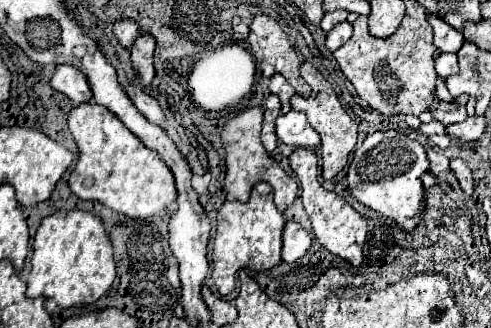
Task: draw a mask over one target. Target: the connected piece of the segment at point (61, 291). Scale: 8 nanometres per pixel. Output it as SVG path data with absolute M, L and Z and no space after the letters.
M67 211L67 213L55 213L47 219L41 221L35 239L33 239L33 259L31 259L31 273L27 279L27 297L45 297L53 299L61 309L69 307L81 307L81 305L91 305L97 299L101 299L107 289L111 287L115 279L115 261L113 261L113 247L109 237L105 235L103 223L99 217L87 213L87 211Z

